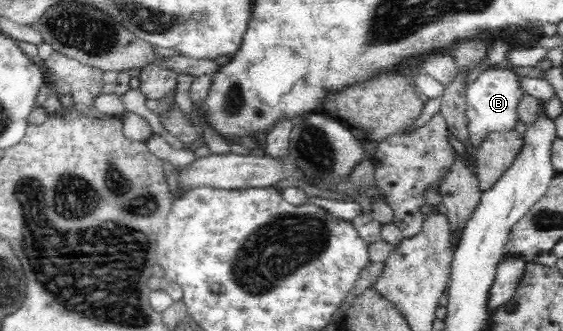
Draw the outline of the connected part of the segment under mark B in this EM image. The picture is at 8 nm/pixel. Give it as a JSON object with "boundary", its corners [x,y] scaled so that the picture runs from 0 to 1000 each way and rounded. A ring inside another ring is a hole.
{"boundary":[[[869,205],[851,224],[847,239],[828,263],[828,366],[831,375],[833,429],[849,444],[876,399],[915,393],[922,356],[922,311],[933,293],[929,245],[933,233],[908,205]]]}

